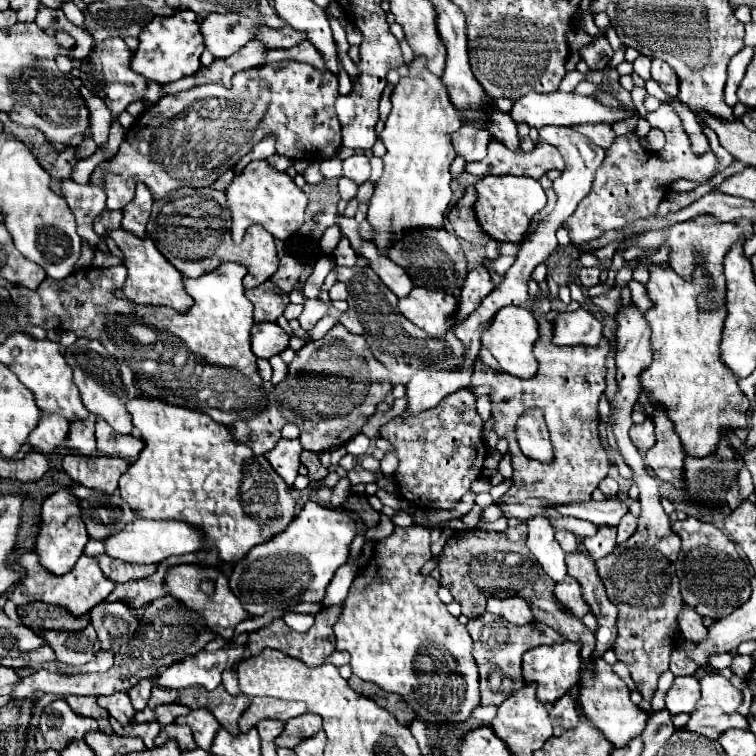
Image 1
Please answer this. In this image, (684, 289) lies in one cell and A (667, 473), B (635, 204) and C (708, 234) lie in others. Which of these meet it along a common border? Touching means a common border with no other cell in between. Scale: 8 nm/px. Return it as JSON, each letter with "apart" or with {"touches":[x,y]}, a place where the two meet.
{"A":{"touches":[672,424]},"B":"apart","C":{"touches":[691,276]}}

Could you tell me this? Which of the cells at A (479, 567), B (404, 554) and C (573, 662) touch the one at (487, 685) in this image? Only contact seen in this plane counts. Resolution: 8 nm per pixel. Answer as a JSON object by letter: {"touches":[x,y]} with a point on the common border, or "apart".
{"A":{"touches":[550,627]},"B":{"touches":[476,663]},"C":{"touches":[530,649]}}

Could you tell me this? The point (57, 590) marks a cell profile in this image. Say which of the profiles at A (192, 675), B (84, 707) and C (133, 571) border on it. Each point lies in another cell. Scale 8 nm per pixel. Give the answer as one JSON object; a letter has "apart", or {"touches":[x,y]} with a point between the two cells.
{"A":"apart","B":"apart","C":{"touches":[103,572]}}

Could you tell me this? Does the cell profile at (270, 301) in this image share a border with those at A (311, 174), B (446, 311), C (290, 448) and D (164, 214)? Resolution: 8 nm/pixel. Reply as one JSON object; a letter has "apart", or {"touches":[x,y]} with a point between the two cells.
{"A":"apart","B":"apart","C":"apart","D":{"touches":[258,285]}}

